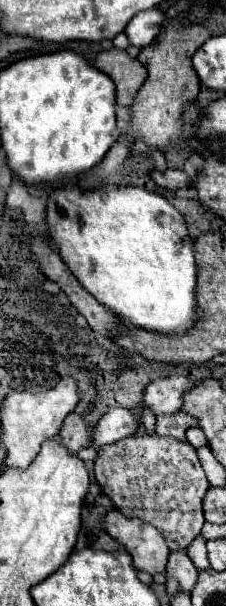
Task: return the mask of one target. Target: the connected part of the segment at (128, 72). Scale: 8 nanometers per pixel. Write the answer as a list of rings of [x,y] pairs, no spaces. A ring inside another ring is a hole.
[[[112,47],[110,51],[102,51],[96,57],[94,65],[114,79],[116,103],[130,107],[134,103],[138,89],[148,77],[146,67],[138,59],[132,59],[126,51],[120,51],[116,47]]]

